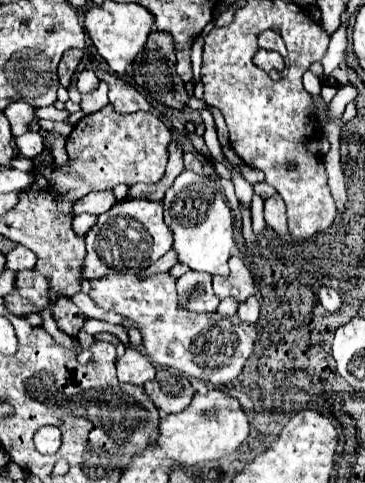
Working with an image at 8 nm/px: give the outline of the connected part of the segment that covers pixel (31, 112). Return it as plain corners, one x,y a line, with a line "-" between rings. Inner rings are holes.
14,102
4,110
4,116
10,120
12,126
12,134
14,136
22,136
30,130
32,122
38,120
36,118
36,108
26,104
26,102

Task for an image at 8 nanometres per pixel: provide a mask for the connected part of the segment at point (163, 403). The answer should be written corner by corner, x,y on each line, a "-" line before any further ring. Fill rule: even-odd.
172,368
158,370
156,378
144,384
144,392
158,406
160,414
182,412
194,396
190,380
182,372
176,372

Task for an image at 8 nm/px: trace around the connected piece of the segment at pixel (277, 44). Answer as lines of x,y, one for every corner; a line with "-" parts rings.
262,32
262,34
258,36
258,44
260,44
260,48
264,48
264,50
274,50
274,52
278,52
278,54
286,60
286,64
288,64
286,46
284,46
284,40
282,40
280,34
274,34
274,32

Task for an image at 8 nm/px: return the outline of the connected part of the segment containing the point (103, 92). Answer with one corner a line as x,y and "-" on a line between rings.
101,81
92,94
84,94
82,104
80,104
82,112
92,114
92,112
98,112
100,108
104,108
108,104
108,90
108,85

